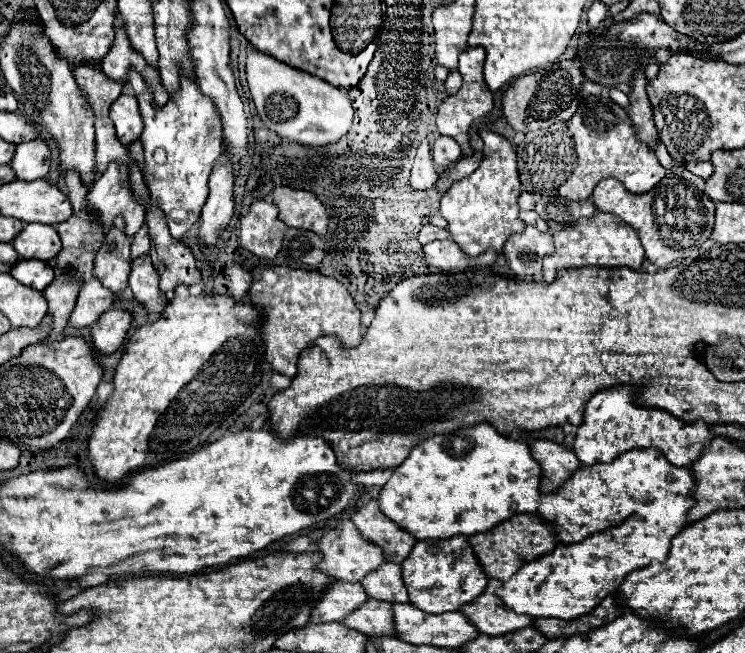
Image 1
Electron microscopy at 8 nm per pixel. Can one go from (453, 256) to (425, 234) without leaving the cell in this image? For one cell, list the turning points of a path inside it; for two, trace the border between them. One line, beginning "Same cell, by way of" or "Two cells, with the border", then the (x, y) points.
Two cells, with the border (423, 246), (425, 246), (427, 243), (430, 243), (431, 241), (447, 240), (452, 238)

